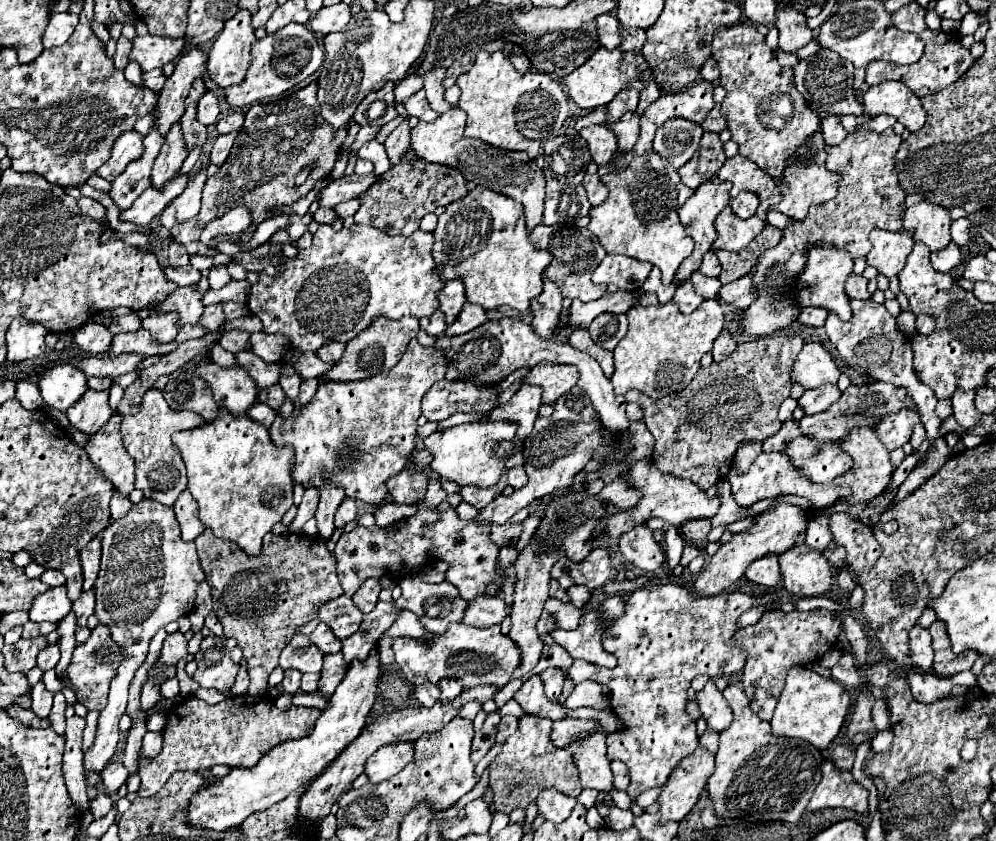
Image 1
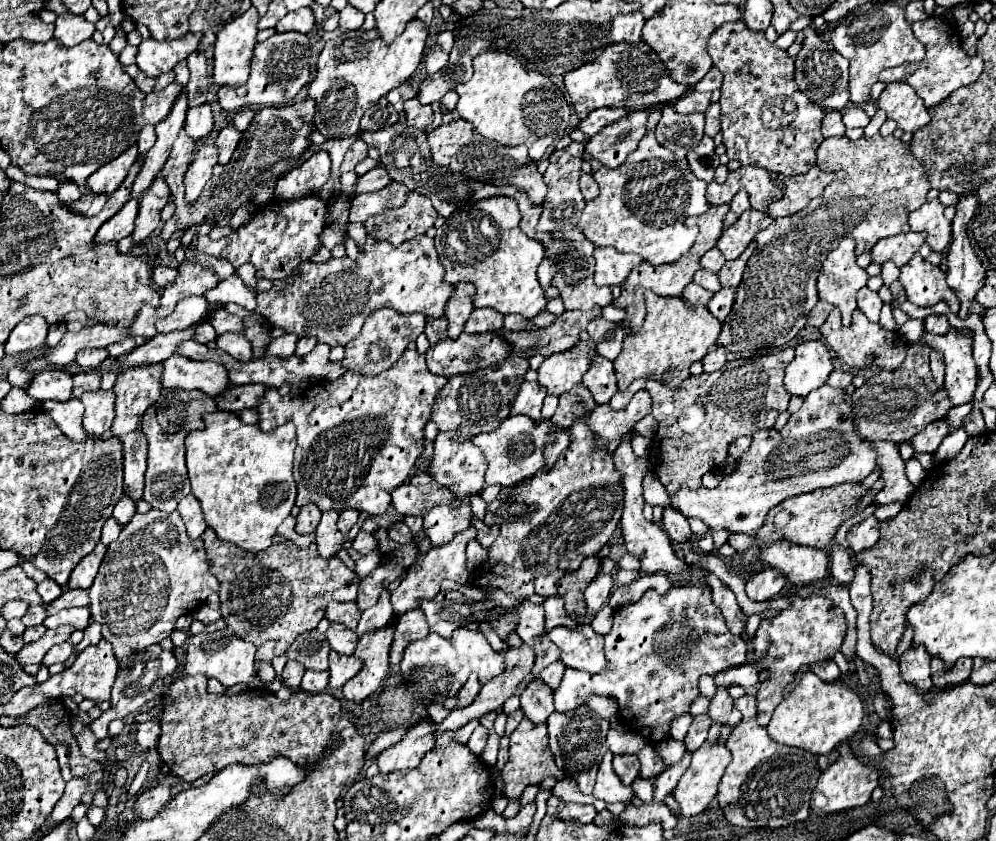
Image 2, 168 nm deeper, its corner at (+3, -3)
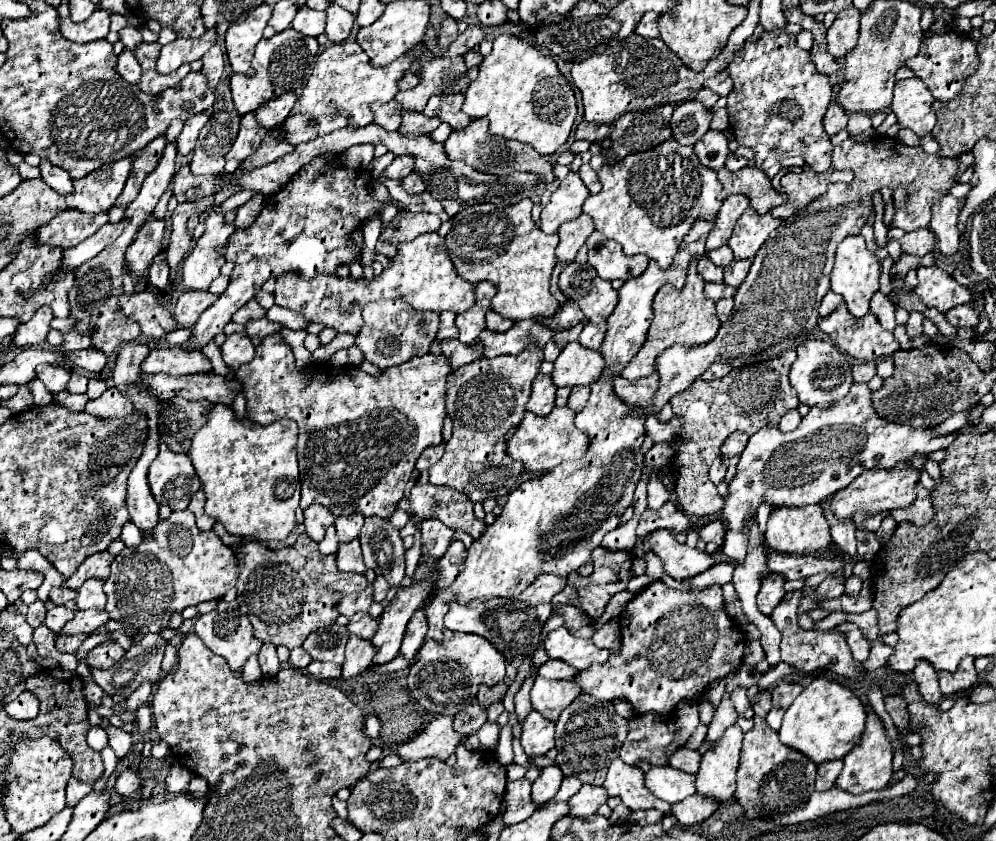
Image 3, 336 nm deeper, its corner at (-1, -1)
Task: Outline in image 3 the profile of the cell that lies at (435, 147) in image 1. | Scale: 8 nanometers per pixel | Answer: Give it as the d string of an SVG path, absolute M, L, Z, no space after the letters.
M476 118L472 120L464 130L452 130L452 134L448 136L448 140L444 142L446 154L450 160L462 160L468 166L472 166L478 172L484 174L496 174L496 176L506 176L512 172L534 172L540 174L542 180L546 184L554 182L554 174L552 174L552 164L548 158L540 156L532 146L518 142L518 140L504 140L504 138L496 138L490 136L488 132L488 120L484 118Z

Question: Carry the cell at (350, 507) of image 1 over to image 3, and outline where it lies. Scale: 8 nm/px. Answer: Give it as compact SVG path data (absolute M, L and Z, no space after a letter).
M352 514L352 516L340 516L336 518L334 526L336 526L336 534L340 542L348 542L352 538L358 538L358 532L364 524L364 516L362 514Z

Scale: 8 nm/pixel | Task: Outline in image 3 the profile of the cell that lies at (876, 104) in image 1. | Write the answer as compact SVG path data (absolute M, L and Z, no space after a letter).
M912 76L896 82L890 110L896 114L898 124L902 128L910 128L918 136L924 136L930 134L936 124L936 114L932 110L932 104L934 98L928 92L926 84L920 78Z

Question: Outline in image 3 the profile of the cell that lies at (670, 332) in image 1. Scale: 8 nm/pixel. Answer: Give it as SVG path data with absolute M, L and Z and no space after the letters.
M694 262L692 268L688 270L686 288L676 290L674 286L664 286L656 292L654 302L652 302L654 318L648 328L648 338L646 338L644 346L640 348L640 352L632 358L632 362L620 372L622 378L638 380L638 378L650 376L656 370L656 358L660 356L660 352L664 352L666 348L670 348L674 344L684 344L686 348L694 348L694 346L708 344L716 336L716 332L720 328L720 320L716 316L714 300L708 300L702 294L702 288L704 288L704 280L698 276L696 262Z

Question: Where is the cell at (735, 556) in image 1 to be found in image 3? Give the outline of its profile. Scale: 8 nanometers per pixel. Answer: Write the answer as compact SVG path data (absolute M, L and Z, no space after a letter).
M904 468L904 470L872 470L872 472L862 472L850 486L842 488L840 492L836 492L832 496L832 500L828 502L832 514L838 520L846 520L850 516L854 516L856 512L862 514L876 514L876 512L888 512L892 508L902 508L912 504L912 500L916 498L914 492L914 484L918 482L920 472L912 470L912 468Z

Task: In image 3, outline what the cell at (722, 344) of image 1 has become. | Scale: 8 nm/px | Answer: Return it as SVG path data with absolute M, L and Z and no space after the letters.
M716 362L716 364L712 364L712 366L710 366L710 368L704 372L704 376L702 376L702 378L706 378L706 380L716 380L716 378L726 376L730 370L732 370L732 366L730 366L730 364Z

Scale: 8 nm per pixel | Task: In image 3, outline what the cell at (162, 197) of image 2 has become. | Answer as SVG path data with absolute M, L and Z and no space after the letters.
M150 216L136 232L134 242L126 250L126 264L134 274L134 278L146 276L148 266L152 264L154 256L160 250L162 234L164 234L164 220L154 216Z

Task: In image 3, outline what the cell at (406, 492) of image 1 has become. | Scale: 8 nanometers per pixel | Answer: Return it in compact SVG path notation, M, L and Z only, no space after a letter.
M416 484L410 492L410 508L418 518L438 518L450 528L470 534L474 540L486 530L486 524L474 516L472 500L448 486Z

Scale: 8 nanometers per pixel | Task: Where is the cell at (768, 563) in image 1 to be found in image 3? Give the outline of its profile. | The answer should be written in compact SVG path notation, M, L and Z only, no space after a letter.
M770 572L764 580L762 580L762 588L758 592L758 610L762 614L770 614L772 608L784 598L786 590L784 590L784 574L778 574L778 572Z

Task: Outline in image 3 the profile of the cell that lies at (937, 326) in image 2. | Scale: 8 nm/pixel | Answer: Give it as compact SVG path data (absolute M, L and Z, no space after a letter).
M962 304L962 306L956 306L952 310L948 310L946 314L946 320L954 326L954 328L974 328L980 320L976 316L976 312L972 312L970 304Z

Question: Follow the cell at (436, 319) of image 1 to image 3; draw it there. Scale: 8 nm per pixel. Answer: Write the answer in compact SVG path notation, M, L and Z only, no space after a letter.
M442 312L440 314L440 328L438 328L438 340L446 340L446 338L458 338L458 328L454 324L456 314L454 312Z

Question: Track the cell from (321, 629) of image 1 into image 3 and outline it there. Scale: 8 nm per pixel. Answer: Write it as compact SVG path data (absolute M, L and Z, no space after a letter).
M356 614L346 624L346 630L348 630L348 634L360 636L362 640L372 640L372 636L376 632L376 618L372 618L370 614Z

